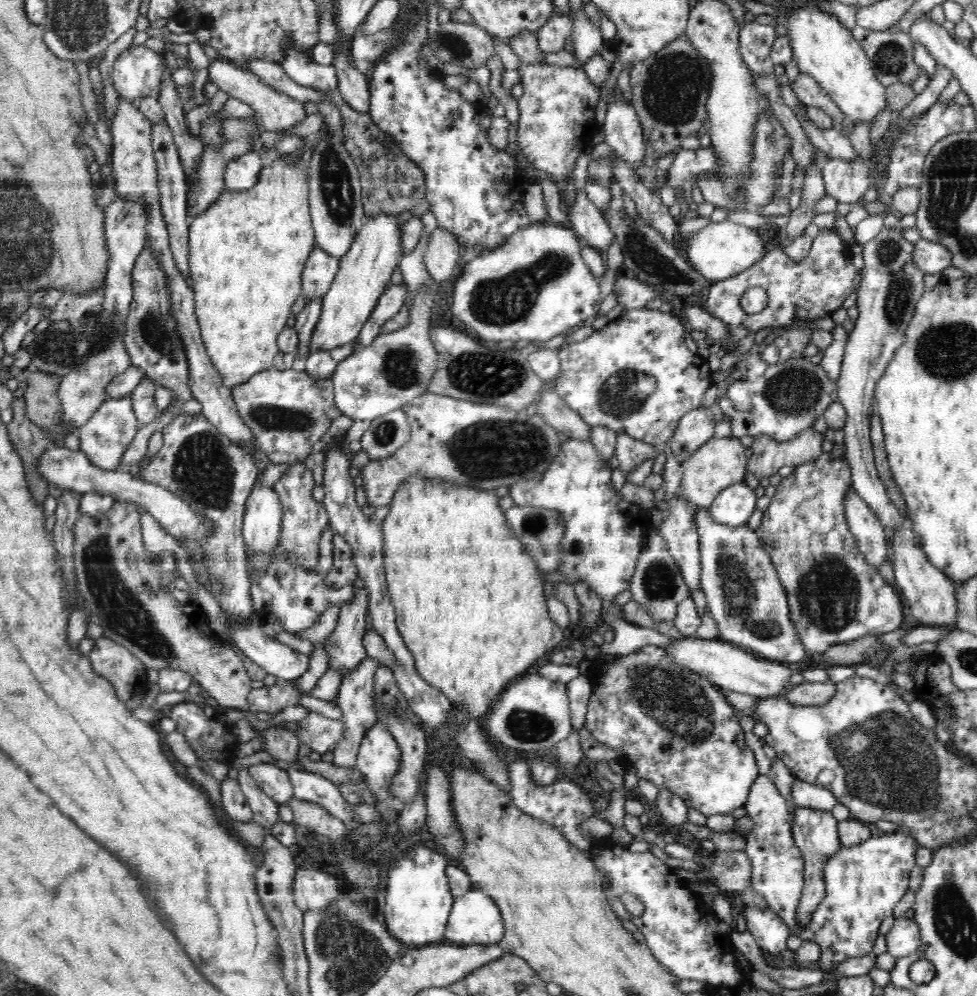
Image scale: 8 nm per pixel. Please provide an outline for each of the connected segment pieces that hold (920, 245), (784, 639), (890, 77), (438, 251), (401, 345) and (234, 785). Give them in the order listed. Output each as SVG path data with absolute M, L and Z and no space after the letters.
M918 240L912 253L913 262L924 274L942 272L944 268L951 266L951 254L947 248L937 242Z
M690 504L689 508L693 510L700 541L701 589L704 591L709 613L717 622L718 639L743 648L756 657L784 664L790 662L796 666L806 654L805 646L791 621L784 587L771 557L763 550L760 537L747 524L732 527L714 522L706 507Z
M854 26L852 35L870 59L876 79L888 87L897 82L911 85L919 77L922 67L914 62L914 38L902 31L867 30Z
M440 226L430 232L423 260L427 271L437 284L452 276L458 258L460 258L460 242L454 233Z
M420 288L418 296L414 296L413 305L409 310L410 322L406 328L394 332L380 333L370 346L355 350L348 358L338 363L332 376L334 385L334 400L342 415L359 421L374 421L378 416L384 416L410 404L420 394L428 393L430 380L438 368L438 353L430 340L430 315L436 298L436 289Z
M228 776L219 781L220 796L222 796L222 808L225 814L236 822L250 822L253 820L252 809L242 794L238 781L233 776Z

